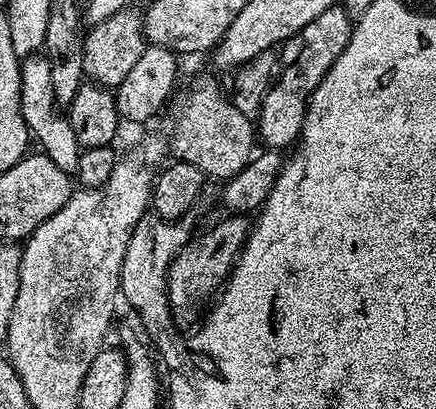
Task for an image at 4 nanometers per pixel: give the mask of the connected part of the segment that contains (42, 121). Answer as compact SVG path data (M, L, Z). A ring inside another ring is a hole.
M35 53L21 62L20 104L22 105L22 117L28 126L28 134L35 142L36 139L40 142L39 150L48 156L50 162L58 165L58 169L69 173L79 172L82 148L78 137L74 137L74 129L68 123L67 118L58 113L50 74L50 61L47 55Z

